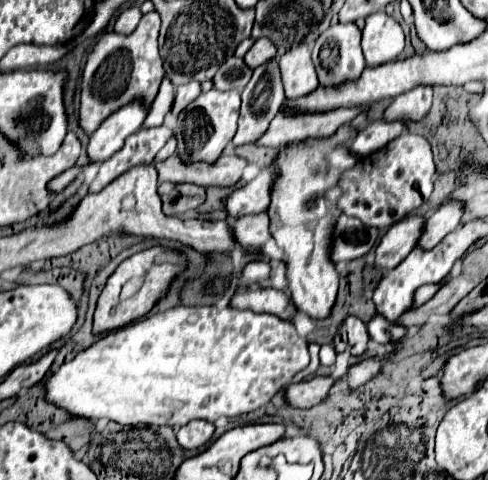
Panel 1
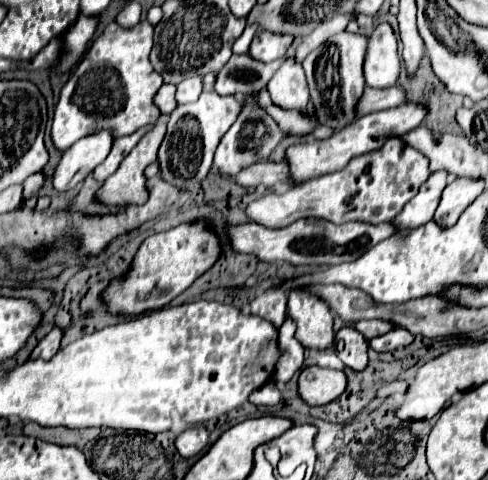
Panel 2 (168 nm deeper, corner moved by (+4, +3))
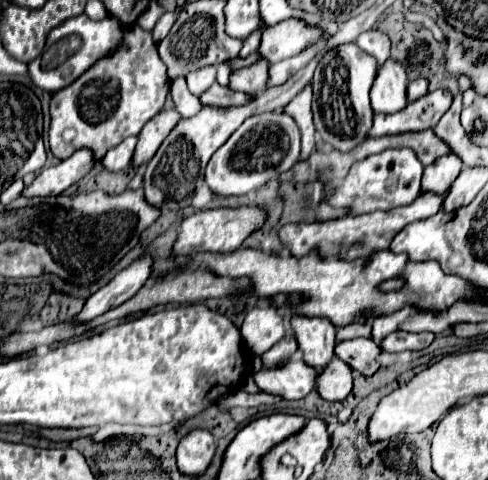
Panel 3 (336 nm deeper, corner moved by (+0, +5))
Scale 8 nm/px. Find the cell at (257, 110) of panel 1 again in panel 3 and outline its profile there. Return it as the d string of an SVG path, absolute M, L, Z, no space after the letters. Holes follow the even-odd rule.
M265 112L247 118L241 128L237 128L229 140L211 156L211 162L205 170L205 182L215 196L245 196L249 192L259 190L269 180L277 178L281 172L287 172L299 160L299 128L295 120L285 112Z

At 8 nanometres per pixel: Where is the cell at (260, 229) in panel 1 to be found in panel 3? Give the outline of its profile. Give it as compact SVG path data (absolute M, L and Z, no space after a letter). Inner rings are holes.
M383 150L361 162L355 162L347 178L339 184L329 184L323 190L323 198L337 208L349 208L355 214L365 214L371 210L391 210L395 206L405 206L415 200L421 190L423 164L413 150Z

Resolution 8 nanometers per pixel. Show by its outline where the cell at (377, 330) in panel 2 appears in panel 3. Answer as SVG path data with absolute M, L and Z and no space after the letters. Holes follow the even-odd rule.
M351 324L351 326L345 326L345 328L339 328L337 330L337 342L343 342L343 340L353 340L353 338L359 338L359 336L365 336L369 338L371 336L371 324Z

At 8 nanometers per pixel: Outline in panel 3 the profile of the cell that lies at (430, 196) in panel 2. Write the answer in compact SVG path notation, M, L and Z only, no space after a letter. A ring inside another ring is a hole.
M455 154L437 158L423 172L423 190L435 190L437 194L441 194L443 190L449 190L461 172L461 166L463 162Z

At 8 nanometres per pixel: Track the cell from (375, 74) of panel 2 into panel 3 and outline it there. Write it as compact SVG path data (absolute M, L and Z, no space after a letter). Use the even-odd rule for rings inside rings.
M387 60L371 88L371 108L375 114L393 114L407 106L407 74L399 62Z

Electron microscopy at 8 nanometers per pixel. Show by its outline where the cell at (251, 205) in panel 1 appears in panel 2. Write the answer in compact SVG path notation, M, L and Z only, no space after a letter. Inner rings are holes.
M401 104L397 108L389 108L389 110L373 112L373 114L367 114L367 116L359 116L347 128L335 132L333 136L329 136L325 140L313 138L311 142L289 146L287 152L285 152L285 160L289 164L289 178L291 178L293 184L303 184L303 182L313 180L321 174L337 172L353 156L359 156L363 152L371 152L371 150L379 148L389 136L399 136L399 134L411 132L413 128L417 128L423 122L425 114L427 114L427 106L423 106L423 104Z

